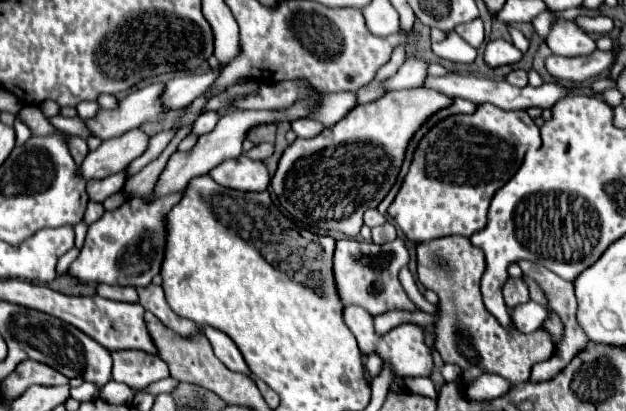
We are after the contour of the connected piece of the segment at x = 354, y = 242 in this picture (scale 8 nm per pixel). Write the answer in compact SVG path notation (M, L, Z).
M360 237L336 241L334 279L340 301L344 303L344 307L360 305L368 309L372 317L394 309L412 311L412 313L418 311L418 307L412 303L412 299L398 281L398 271L406 265L408 265L408 249L404 247L402 239L394 239L392 243L384 243L384 245L376 245Z

